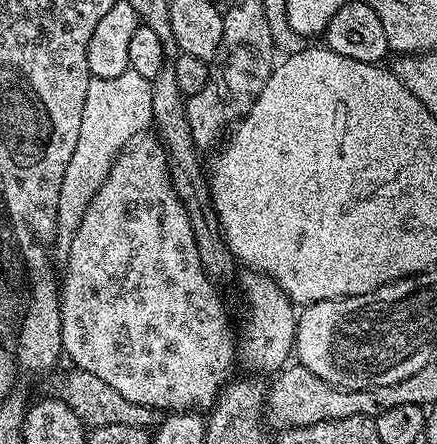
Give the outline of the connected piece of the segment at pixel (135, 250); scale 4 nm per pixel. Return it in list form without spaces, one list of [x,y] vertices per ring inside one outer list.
[[[155,144],[140,145],[137,149],[125,148],[110,167],[106,179],[92,197],[92,202],[86,207],[76,234],[67,242],[68,266],[65,267],[64,273],[62,269],[62,280],[58,285],[62,315],[62,343],[66,357],[73,361],[71,364],[75,368],[85,369],[90,375],[98,375],[98,379],[110,383],[110,387],[114,387],[118,395],[130,399],[130,403],[165,411],[188,411],[193,407],[200,411],[208,411],[216,404],[220,390],[234,373],[232,372],[232,333],[228,330],[224,301],[216,290],[217,282],[203,269],[186,207],[179,201],[171,185],[169,154],[163,144]]]

